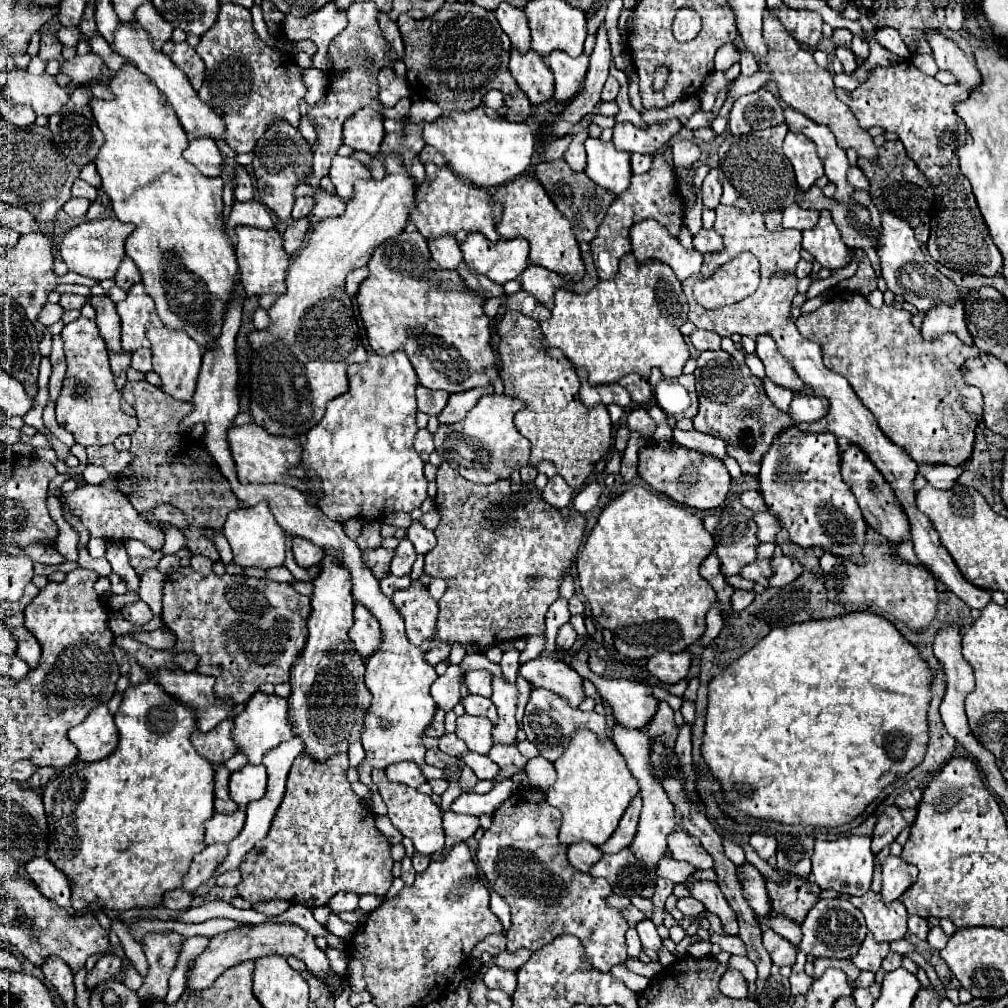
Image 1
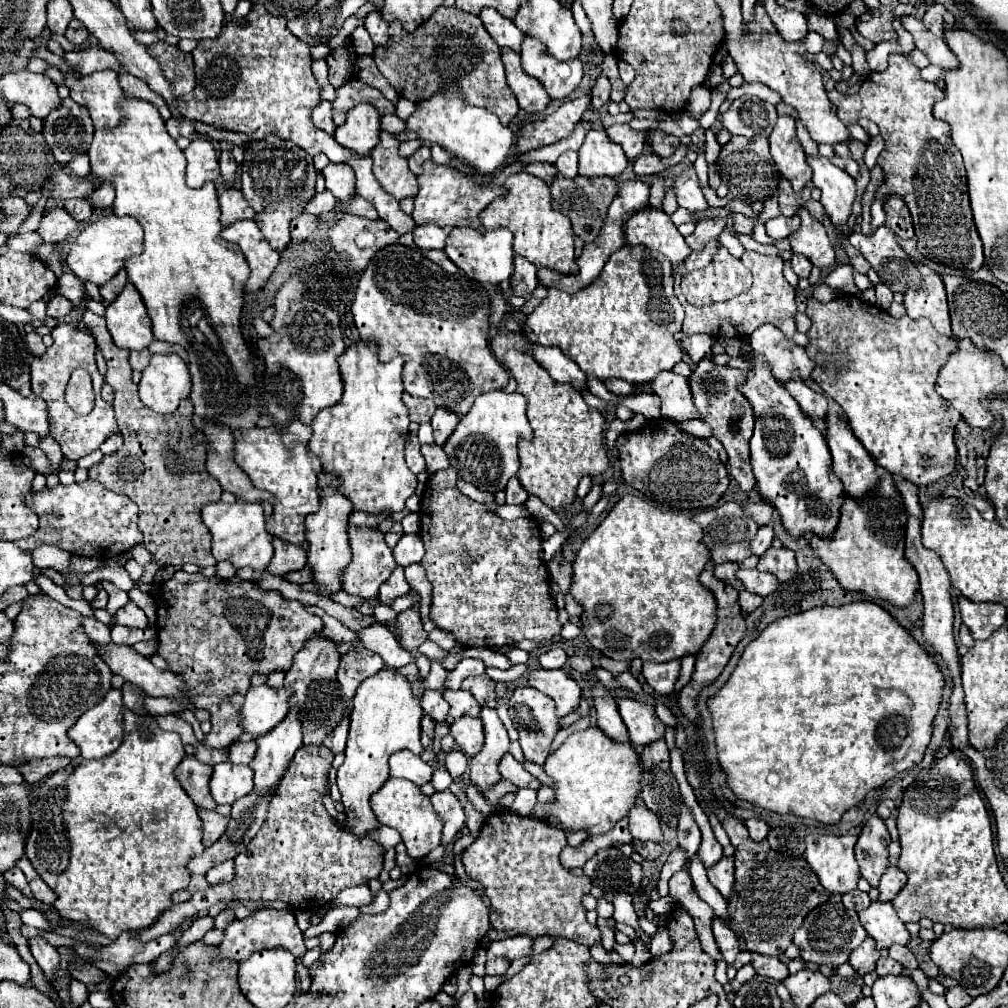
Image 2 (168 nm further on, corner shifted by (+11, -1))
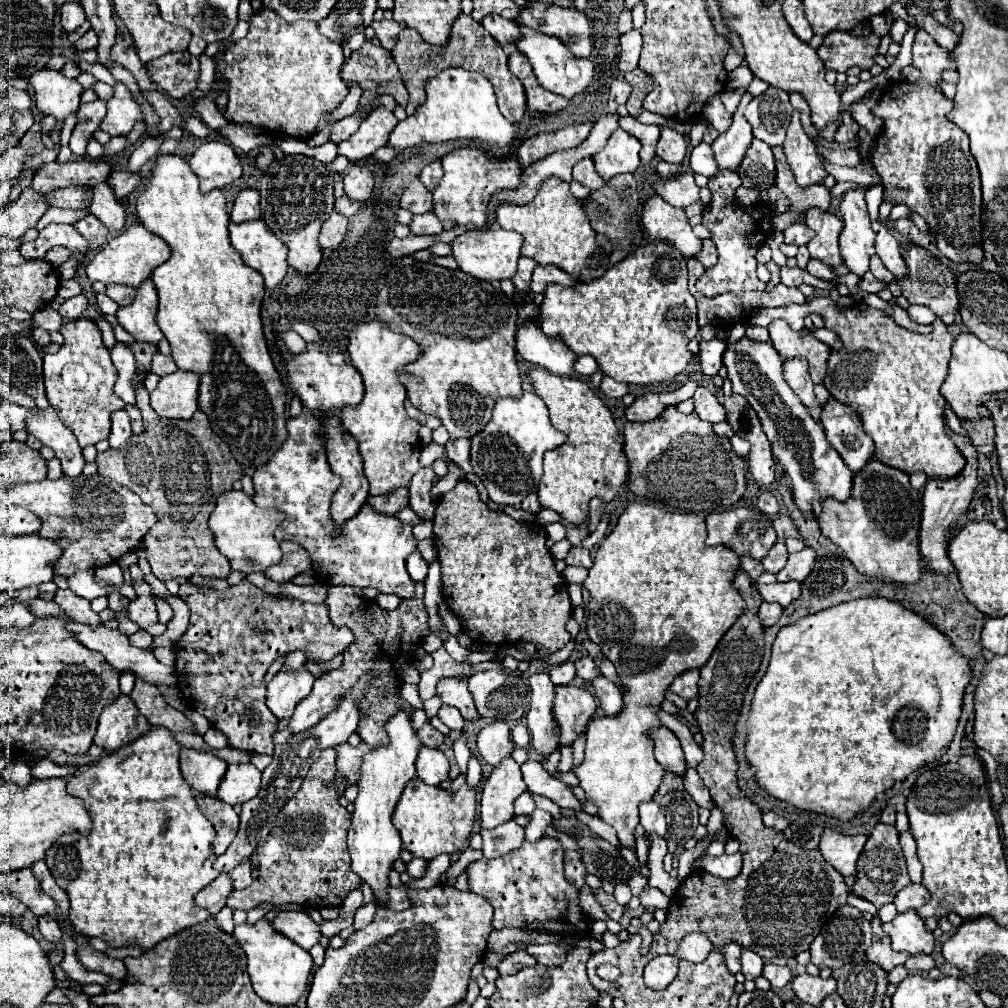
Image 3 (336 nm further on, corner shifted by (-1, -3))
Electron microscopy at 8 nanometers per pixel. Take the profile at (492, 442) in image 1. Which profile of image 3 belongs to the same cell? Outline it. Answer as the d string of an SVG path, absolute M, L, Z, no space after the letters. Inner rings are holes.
M524 391L518 401L496 401L490 423L472 439L470 463L494 503L520 505L526 495L538 491L544 453L564 443L564 435L556 431L548 419L548 409L544 401L534 391Z

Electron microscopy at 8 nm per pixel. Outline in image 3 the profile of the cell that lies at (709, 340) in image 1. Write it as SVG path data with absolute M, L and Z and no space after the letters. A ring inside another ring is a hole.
M710 339L710 341L700 341L700 353L698 361L702 367L702 373L708 377L716 377L720 367L722 367L722 353L726 349L726 343L720 339Z

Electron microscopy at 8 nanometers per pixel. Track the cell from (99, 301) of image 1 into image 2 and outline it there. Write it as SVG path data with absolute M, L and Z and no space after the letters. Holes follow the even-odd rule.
M86 311L82 321L94 335L96 345L106 359L106 381L112 385L116 395L112 407L124 437L122 449L104 457L102 463L90 469L90 479L102 483L114 493L130 497L138 505L138 527L144 535L144 547L154 555L154 561L176 567L184 563L196 563L198 567L216 565L216 559L210 553L210 531L202 523L200 511L204 505L220 501L222 489L204 467L204 437L200 431L194 435L194 407L190 399L180 401L180 407L172 415L152 413L152 409L148 409L138 397L138 385L132 381L128 351L114 345L106 329L106 319Z

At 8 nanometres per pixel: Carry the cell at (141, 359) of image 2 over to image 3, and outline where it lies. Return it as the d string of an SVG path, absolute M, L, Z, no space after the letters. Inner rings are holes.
M156 353L156 355L154 355L154 359L152 359L152 373L164 377L164 375L168 375L168 373L174 373L176 369L178 369L178 367L176 367L176 363L174 363L172 357L166 357L166 355L162 355L162 353Z

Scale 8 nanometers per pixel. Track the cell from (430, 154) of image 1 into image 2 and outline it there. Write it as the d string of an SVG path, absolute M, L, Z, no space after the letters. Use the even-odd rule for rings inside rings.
M420 147L418 151L414 151L410 157L408 157L408 163L410 163L410 171L414 175L420 175L422 173L422 163L430 159L430 149L428 147Z

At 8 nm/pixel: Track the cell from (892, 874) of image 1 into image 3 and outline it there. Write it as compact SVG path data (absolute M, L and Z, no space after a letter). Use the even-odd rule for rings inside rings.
M910 883L906 889L902 889L896 899L894 899L894 905L898 907L898 913L904 913L908 909L918 909L922 907L924 903L928 903L930 899L930 893L926 887L922 885L916 885L916 883Z

